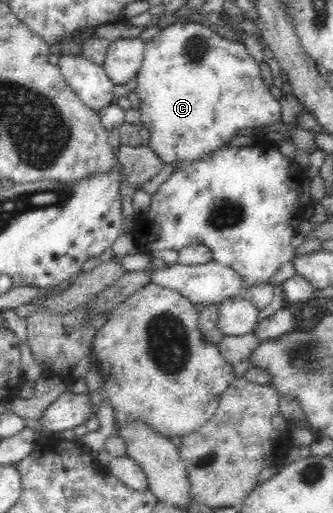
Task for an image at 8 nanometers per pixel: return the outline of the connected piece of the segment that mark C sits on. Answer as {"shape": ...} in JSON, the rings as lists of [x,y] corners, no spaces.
{"shape":[[[178,19],[175,23],[169,25],[169,27],[160,29],[149,41],[146,41],[143,61],[139,71],[136,73],[136,78],[137,86],[134,92],[140,99],[138,111],[140,112],[141,121],[150,132],[148,146],[163,160],[163,163],[177,165],[191,163],[212,154],[212,151],[224,148],[230,138],[237,135],[237,131],[240,129],[268,127],[282,119],[280,101],[269,92],[269,86],[265,83],[260,72],[260,64],[257,64],[255,59],[247,52],[245,44],[241,40],[229,41],[229,39],[213,32],[211,28],[206,27],[200,22],[179,22]]]}

